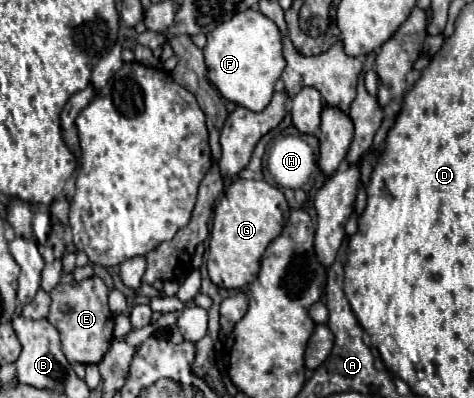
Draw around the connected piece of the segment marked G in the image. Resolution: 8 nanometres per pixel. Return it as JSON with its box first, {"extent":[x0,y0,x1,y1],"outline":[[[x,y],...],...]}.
{"extent":[207,178,289,290],"outline":[[[237,178],[221,198],[215,208],[207,270],[215,286],[227,290],[247,288],[259,272],[259,262],[273,238],[283,230],[289,214],[289,204],[283,192],[265,180],[245,180]]]}

